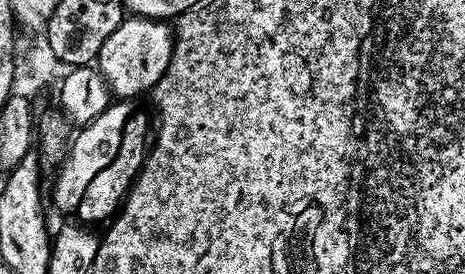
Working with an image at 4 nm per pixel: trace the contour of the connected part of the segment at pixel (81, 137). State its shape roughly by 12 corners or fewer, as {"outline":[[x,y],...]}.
{"outline":[[119,98],[69,144],[53,204],[74,213],[129,131],[150,133],[140,101]]}

